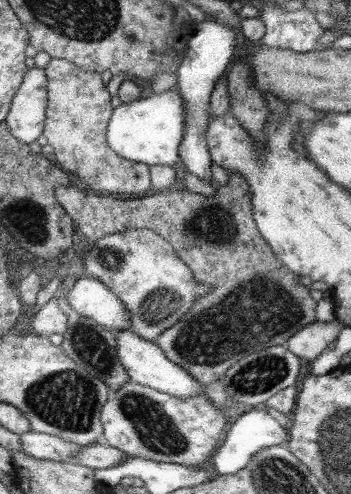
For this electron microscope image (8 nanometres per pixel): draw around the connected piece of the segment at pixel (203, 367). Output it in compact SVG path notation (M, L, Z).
M229 172L229 182L215 190L215 196L162 191L152 196L136 199L115 199L103 195L87 194L75 180L69 185L57 186L54 196L73 220L77 233L84 234L89 240L100 238L129 229L148 229L157 233L171 244L177 255L193 271L199 283L213 285L213 290L205 294L193 310L186 312L183 320L175 322L171 328L163 331L155 344L177 367L193 376L201 385L219 380L227 369L241 360L269 346L285 345L295 331L317 320L315 306L317 302L310 294L310 289L300 281L300 276L291 272L275 256L267 241L261 236L253 219L251 188L241 174Z

